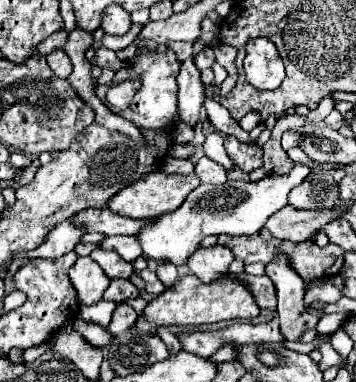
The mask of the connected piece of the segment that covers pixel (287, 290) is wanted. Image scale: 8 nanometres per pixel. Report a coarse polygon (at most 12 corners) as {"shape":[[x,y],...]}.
{"shape":[[286,256],[268,264],[280,332],[296,342],[320,320],[304,306],[306,282]]}

